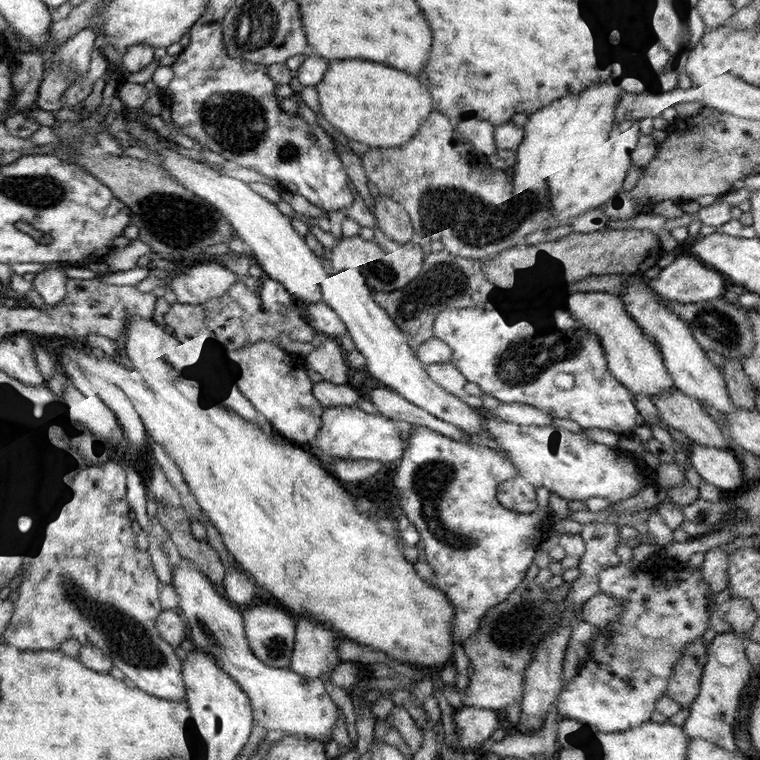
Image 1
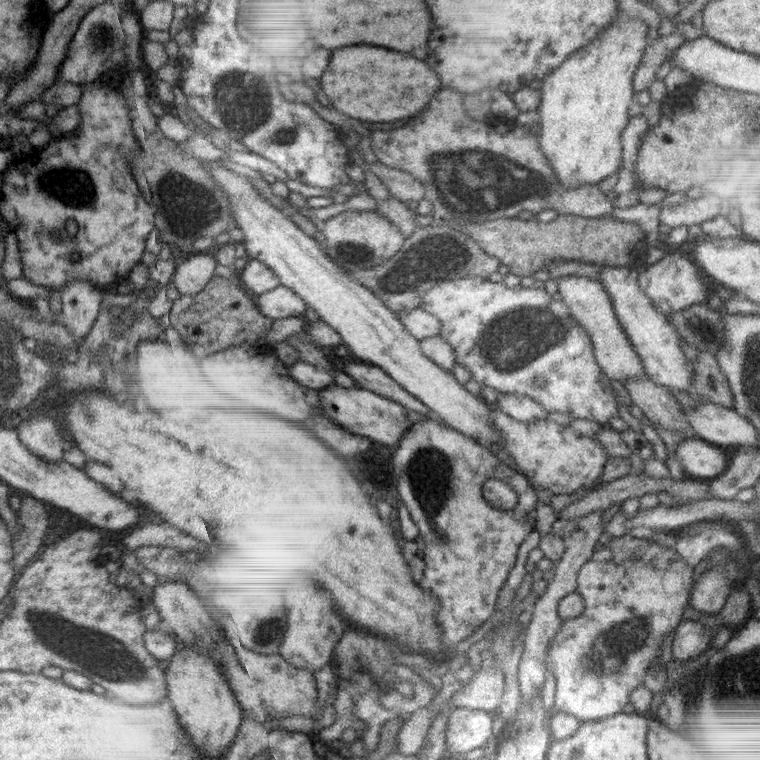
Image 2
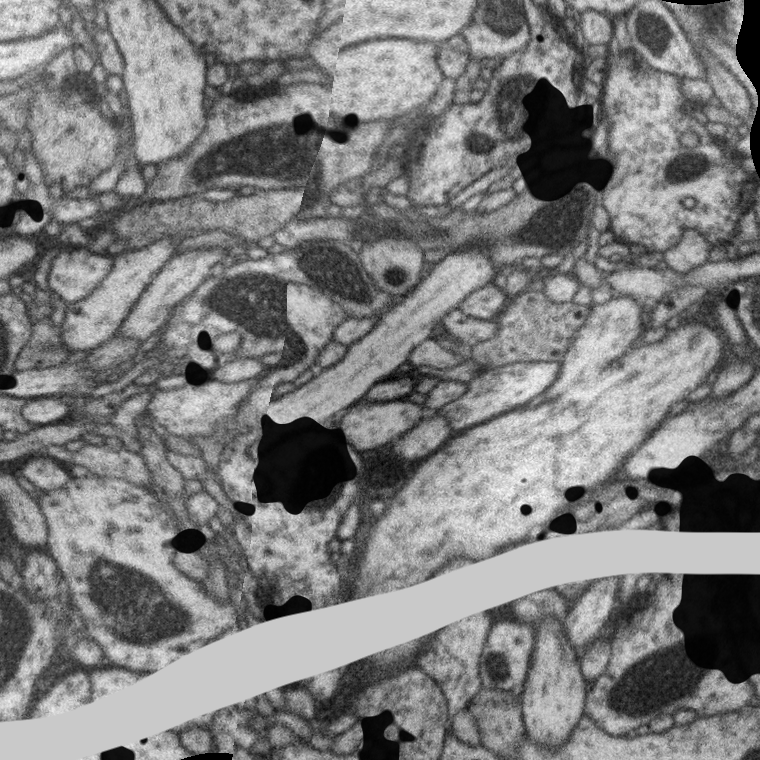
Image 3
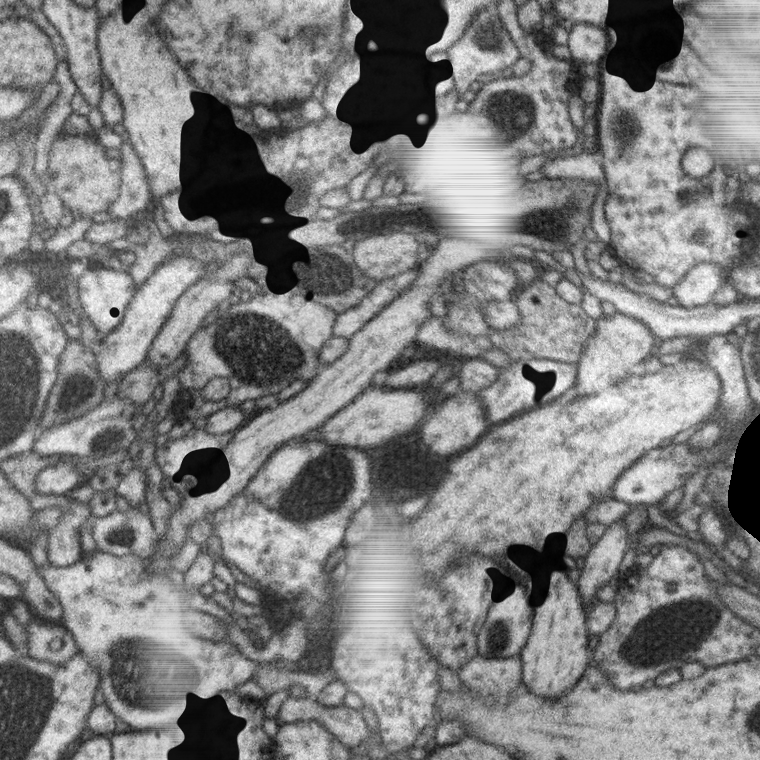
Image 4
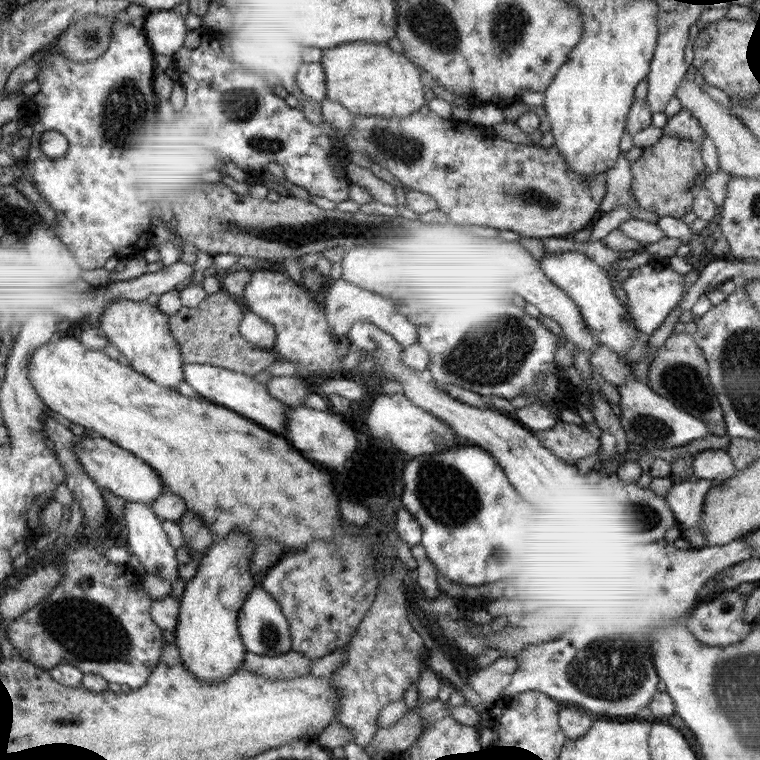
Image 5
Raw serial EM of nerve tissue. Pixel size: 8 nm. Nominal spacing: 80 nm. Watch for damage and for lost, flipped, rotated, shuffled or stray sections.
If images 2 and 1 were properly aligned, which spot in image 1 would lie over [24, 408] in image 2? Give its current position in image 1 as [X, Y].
[1, 344]

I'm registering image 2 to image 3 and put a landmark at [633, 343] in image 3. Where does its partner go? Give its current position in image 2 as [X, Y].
[139, 391]

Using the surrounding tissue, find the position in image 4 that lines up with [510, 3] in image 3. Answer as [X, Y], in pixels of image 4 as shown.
[493, 20]

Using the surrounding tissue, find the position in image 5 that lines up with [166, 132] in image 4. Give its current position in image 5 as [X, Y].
[585, 131]

